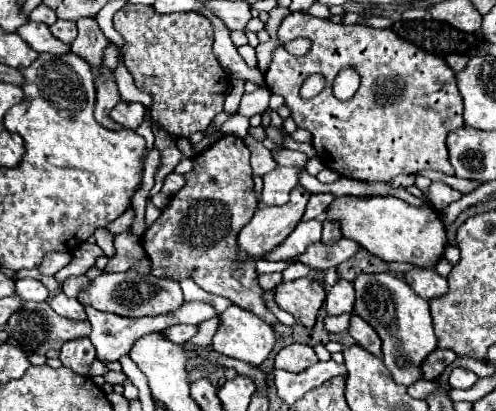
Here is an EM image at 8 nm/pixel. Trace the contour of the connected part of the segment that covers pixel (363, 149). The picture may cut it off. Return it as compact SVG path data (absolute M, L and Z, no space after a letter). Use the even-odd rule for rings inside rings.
M289 13L277 31L277 37L281 45L273 51L273 61L265 73L265 83L271 93L285 99L297 127L311 131L313 147L325 167L337 171L341 177L357 181L389 181L397 175L417 173L421 169L435 169L445 175L455 175L447 157L445 139L451 131L465 127L463 103L457 91L455 73L441 57L403 41L401 37L395 37L391 29L335 25L329 19L317 19L309 13ZM297 37L307 37L313 41L313 49L305 57L295 57L283 47ZM345 67L353 67L361 75L361 87L349 101L339 101L333 97L331 85L335 75ZM313 73L321 73L325 77L325 89L313 99L305 101L299 97L299 89Z

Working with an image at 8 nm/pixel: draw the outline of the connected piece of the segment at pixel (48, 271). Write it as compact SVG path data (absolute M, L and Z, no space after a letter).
M47 253L43 263L37 267L41 275L55 275L59 269L63 269L71 261L69 253Z

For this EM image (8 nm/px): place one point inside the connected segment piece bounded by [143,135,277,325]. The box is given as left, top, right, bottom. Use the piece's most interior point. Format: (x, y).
(196, 237)

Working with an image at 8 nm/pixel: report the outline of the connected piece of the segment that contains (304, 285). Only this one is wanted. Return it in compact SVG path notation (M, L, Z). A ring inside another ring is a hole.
M303 277L281 283L275 289L275 301L283 311L291 313L303 327L311 329L315 325L317 311L325 301L325 289L315 279Z

